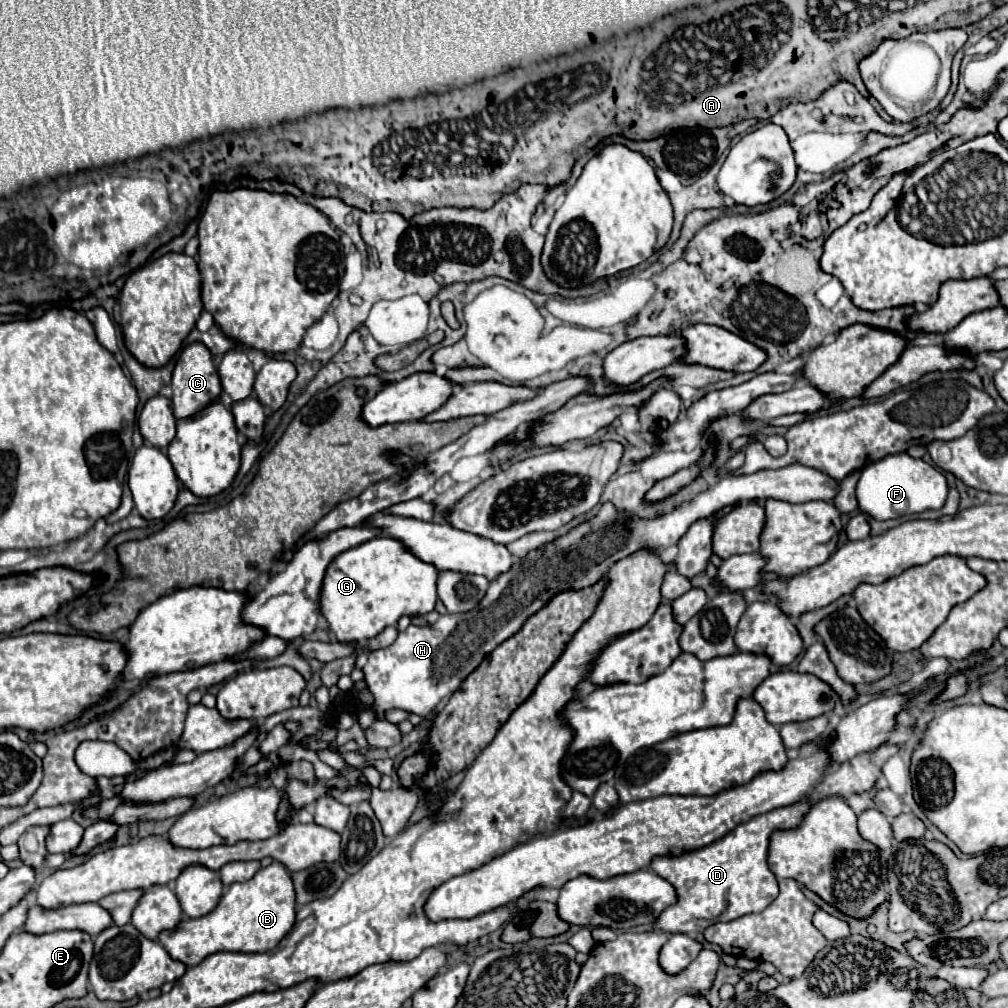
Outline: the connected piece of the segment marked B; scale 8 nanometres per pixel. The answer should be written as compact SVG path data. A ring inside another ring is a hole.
M272 863L260 869L250 881L234 883L222 895L218 907L200 917L182 921L174 931L162 931L160 943L172 959L182 961L186 967L198 965L212 953L236 951L236 953L264 953L274 949L282 937L292 929L296 919L296 891L290 873L282 863Z

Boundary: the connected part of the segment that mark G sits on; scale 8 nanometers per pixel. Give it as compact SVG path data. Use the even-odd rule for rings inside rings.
M374 537L354 549L340 553L328 567L324 577L324 587L320 595L322 615L330 623L330 631L336 633L338 641L368 641L382 633L386 627L398 623L400 617L408 615L426 615L434 611L436 605L436 581L438 569L430 563L424 563L414 553L410 553L398 539L392 537Z

